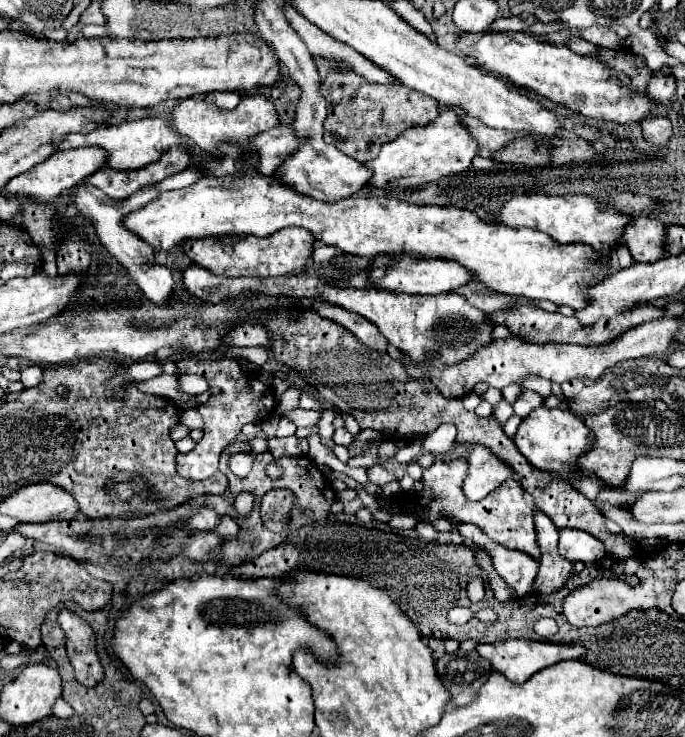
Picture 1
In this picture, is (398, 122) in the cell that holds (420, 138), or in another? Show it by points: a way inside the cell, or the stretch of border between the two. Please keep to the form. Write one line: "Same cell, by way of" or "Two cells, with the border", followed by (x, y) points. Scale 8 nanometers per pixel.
Two cells, with the border (365, 164), (379, 154), (383, 145), (394, 141), (405, 131), (426, 127), (429, 123), (434, 122), (442, 108)

